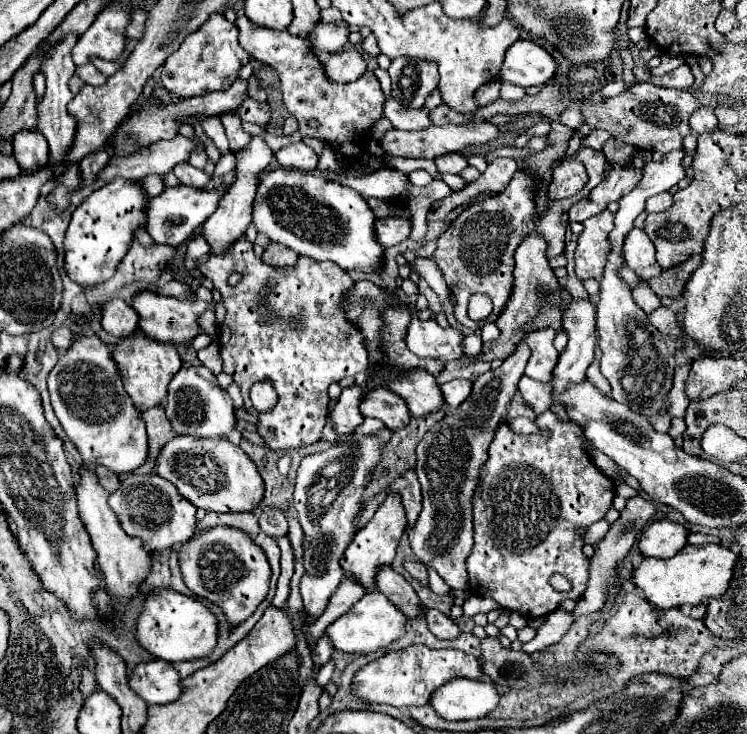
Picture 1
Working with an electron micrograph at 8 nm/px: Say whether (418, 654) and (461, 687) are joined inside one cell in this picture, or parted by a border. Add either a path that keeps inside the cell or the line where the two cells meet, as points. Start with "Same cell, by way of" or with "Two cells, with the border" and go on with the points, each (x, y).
Two cells, with the border (429, 704), (434, 691), (437, 691), (438, 687), (446, 684), (450, 679), (466, 676), (468, 679), (487, 680)

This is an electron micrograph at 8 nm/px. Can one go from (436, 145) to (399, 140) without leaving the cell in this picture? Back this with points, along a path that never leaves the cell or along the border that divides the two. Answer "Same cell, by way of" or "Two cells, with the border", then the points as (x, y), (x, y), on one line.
Same cell, by way of (418, 145)

